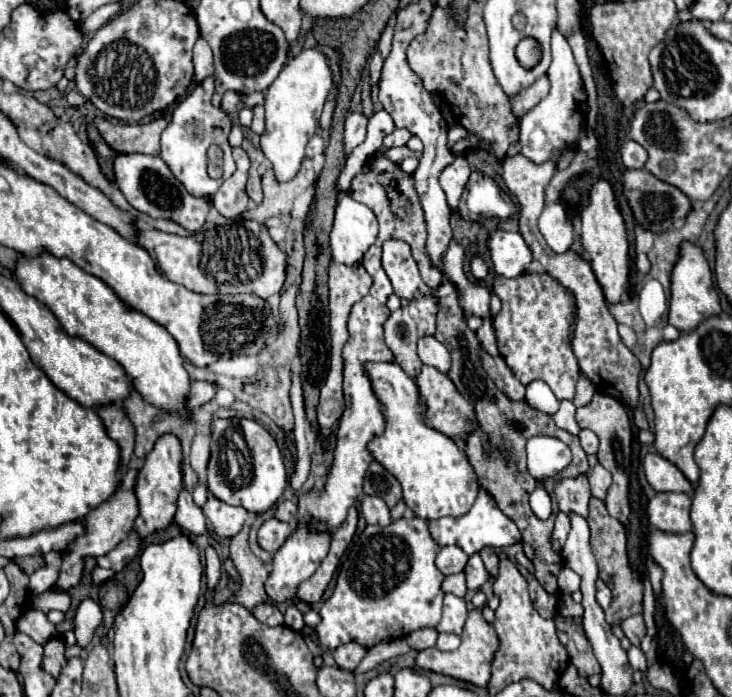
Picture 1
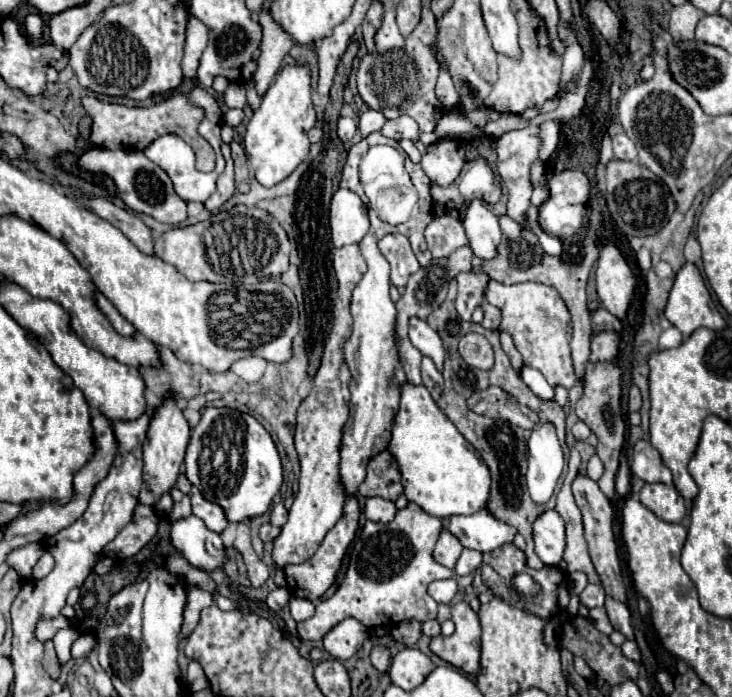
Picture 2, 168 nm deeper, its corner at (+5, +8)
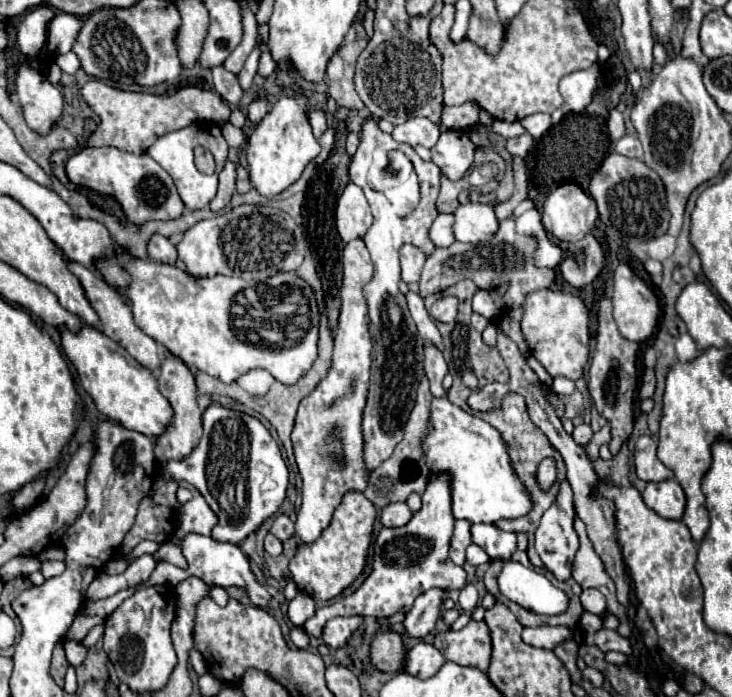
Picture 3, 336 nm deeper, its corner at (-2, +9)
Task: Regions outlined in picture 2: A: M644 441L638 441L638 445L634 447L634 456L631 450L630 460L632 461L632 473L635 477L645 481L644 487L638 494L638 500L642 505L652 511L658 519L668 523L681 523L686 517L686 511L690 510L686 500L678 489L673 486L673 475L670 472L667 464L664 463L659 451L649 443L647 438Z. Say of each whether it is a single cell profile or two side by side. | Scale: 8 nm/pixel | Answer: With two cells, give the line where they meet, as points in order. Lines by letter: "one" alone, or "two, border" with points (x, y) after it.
A: two, border (645, 483), (663, 482), (672, 484)

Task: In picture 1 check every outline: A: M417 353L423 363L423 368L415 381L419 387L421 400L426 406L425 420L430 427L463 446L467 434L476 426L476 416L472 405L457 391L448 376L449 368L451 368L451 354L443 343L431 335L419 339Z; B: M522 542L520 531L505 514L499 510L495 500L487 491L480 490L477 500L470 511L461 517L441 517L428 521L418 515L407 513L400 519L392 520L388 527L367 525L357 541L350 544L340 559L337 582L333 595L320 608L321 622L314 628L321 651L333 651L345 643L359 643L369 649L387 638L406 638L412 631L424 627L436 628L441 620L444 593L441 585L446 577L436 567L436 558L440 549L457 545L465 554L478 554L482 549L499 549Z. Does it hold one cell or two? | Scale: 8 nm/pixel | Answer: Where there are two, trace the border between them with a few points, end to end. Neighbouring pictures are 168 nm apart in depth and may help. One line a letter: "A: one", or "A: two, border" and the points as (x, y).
A: two, border (423, 364), (434, 366), (447, 374)
B: two, border (428, 521), (429, 534), (441, 547)

